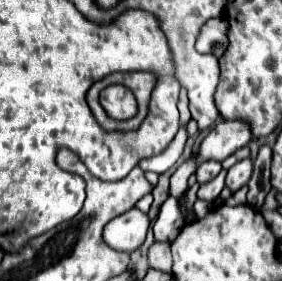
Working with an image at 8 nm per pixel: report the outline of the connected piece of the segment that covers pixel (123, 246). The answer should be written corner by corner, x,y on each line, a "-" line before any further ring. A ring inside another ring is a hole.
130,209
128,213
114,217
104,227
102,237
104,237
104,243
110,245
112,249
122,253
132,253
144,243
148,225
150,225
150,219
146,213
138,209

